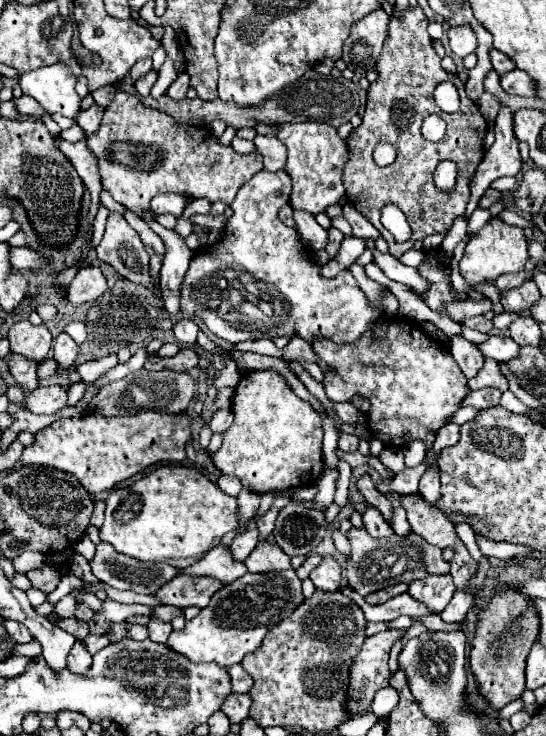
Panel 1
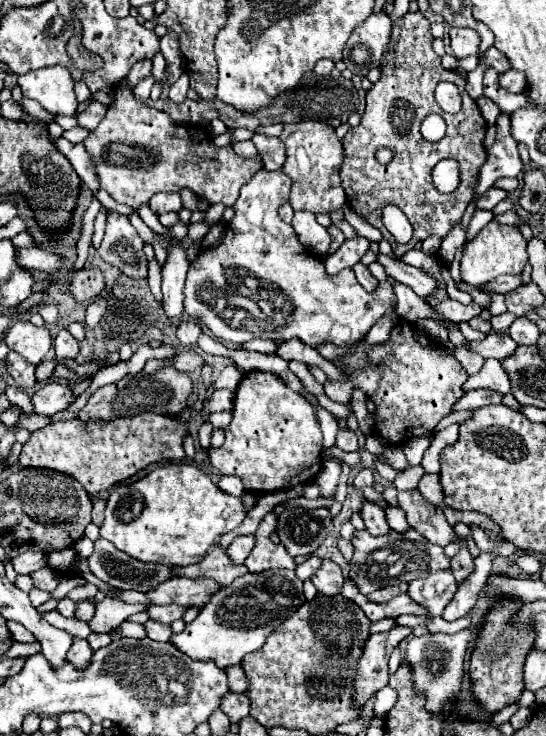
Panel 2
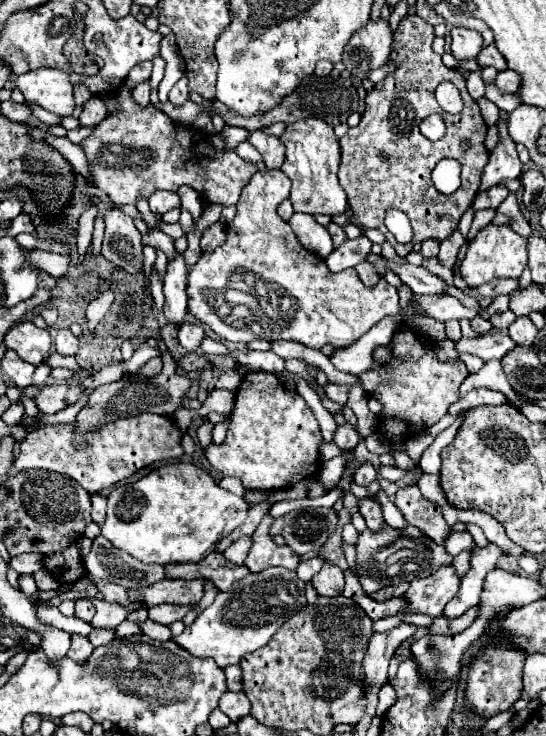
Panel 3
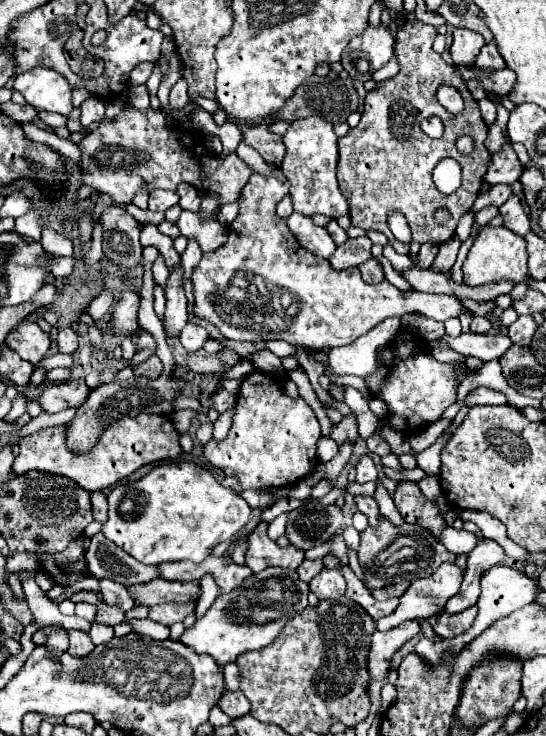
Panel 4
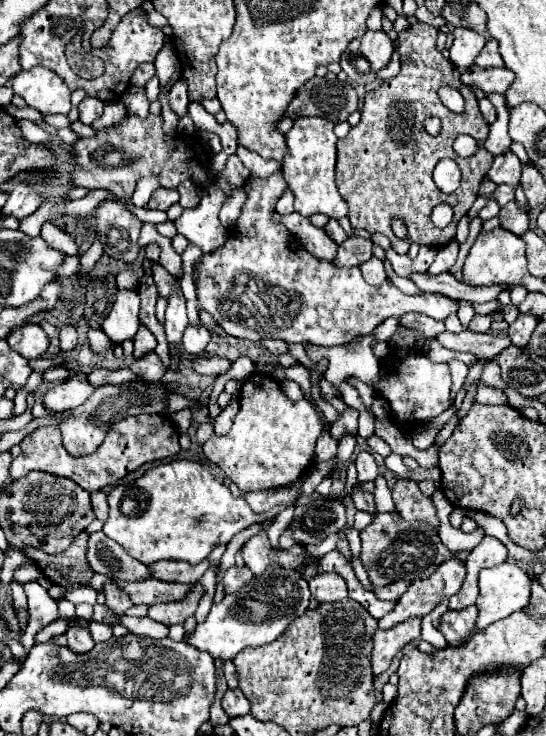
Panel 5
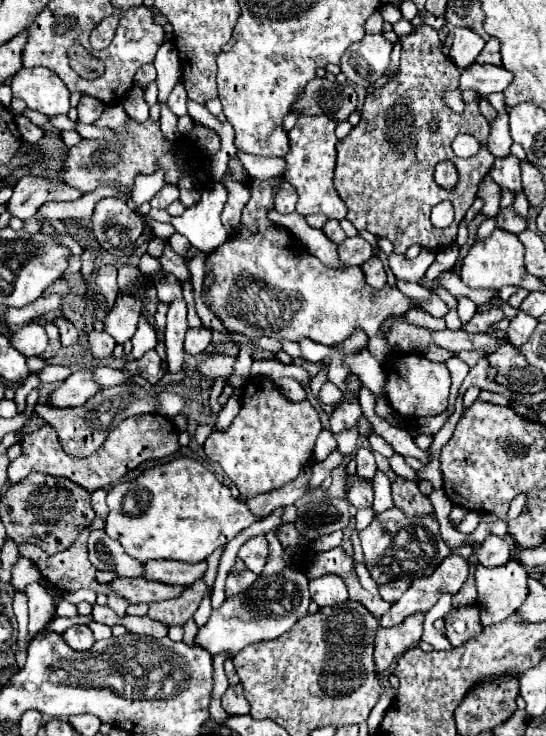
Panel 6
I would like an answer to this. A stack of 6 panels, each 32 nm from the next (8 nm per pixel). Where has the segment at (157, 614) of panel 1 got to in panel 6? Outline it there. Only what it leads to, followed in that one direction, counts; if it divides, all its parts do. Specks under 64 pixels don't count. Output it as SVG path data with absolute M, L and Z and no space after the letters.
M200 578L196 584L186 586L180 596L172 598L172 600L162 600L162 602L150 604L148 616L166 626L184 626L194 616L202 598L208 596L210 592L212 592L212 588Z

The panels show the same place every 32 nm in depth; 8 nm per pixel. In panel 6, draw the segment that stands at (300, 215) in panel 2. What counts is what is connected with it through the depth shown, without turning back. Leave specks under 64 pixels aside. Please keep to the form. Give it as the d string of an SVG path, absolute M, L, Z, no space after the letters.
M274 208L268 210L268 218L284 228L288 228L290 232L294 232L294 236L302 242L302 246L312 252L312 256L316 256L318 260L322 260L324 264L328 264L330 268L348 268L348 264L340 264L340 256L336 252L336 244L330 242L322 230L310 228L304 218L294 212L294 214L278 214Z

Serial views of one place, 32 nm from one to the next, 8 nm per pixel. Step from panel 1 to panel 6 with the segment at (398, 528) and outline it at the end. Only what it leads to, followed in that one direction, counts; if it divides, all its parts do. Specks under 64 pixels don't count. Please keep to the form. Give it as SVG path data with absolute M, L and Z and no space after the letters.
M376 470L376 476L372 478L374 482L374 512L380 514L388 508L392 508L392 494L390 494L390 478L382 472L382 470Z

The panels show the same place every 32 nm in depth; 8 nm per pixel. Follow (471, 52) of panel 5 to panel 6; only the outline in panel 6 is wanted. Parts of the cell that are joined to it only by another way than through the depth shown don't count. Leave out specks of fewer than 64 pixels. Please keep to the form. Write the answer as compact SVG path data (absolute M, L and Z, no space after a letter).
M456 28L454 30L454 42L450 46L448 56L458 68L466 68L476 60L476 56L484 48L484 44L486 44L484 38L476 36L476 32L472 32L468 28Z

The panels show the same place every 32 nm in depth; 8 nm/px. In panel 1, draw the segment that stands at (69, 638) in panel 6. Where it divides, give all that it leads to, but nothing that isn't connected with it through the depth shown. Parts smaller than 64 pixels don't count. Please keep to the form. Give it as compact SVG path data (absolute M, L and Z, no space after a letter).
M76 640L76 644L72 646L70 654L68 654L68 668L72 668L72 672L86 672L92 664L92 654L86 648L84 640Z

